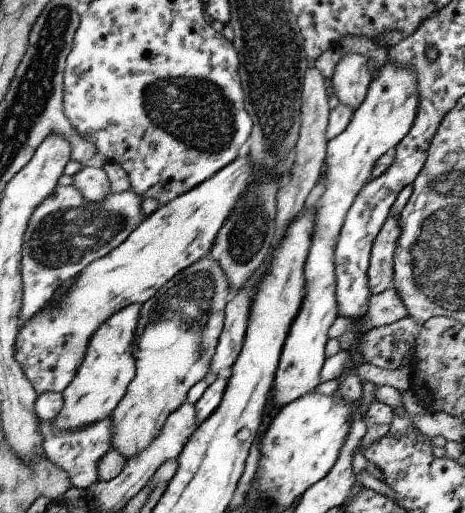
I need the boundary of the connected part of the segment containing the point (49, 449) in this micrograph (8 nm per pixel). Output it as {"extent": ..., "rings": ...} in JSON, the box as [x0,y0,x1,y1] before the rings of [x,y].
{"extent":[41,418,111,490],"rings":[[[111,418],[94,423],[76,431],[62,431],[51,426],[51,422],[41,422],[44,456],[56,466],[64,469],[71,477],[71,486],[82,490],[98,481],[98,461],[111,450]]]}

